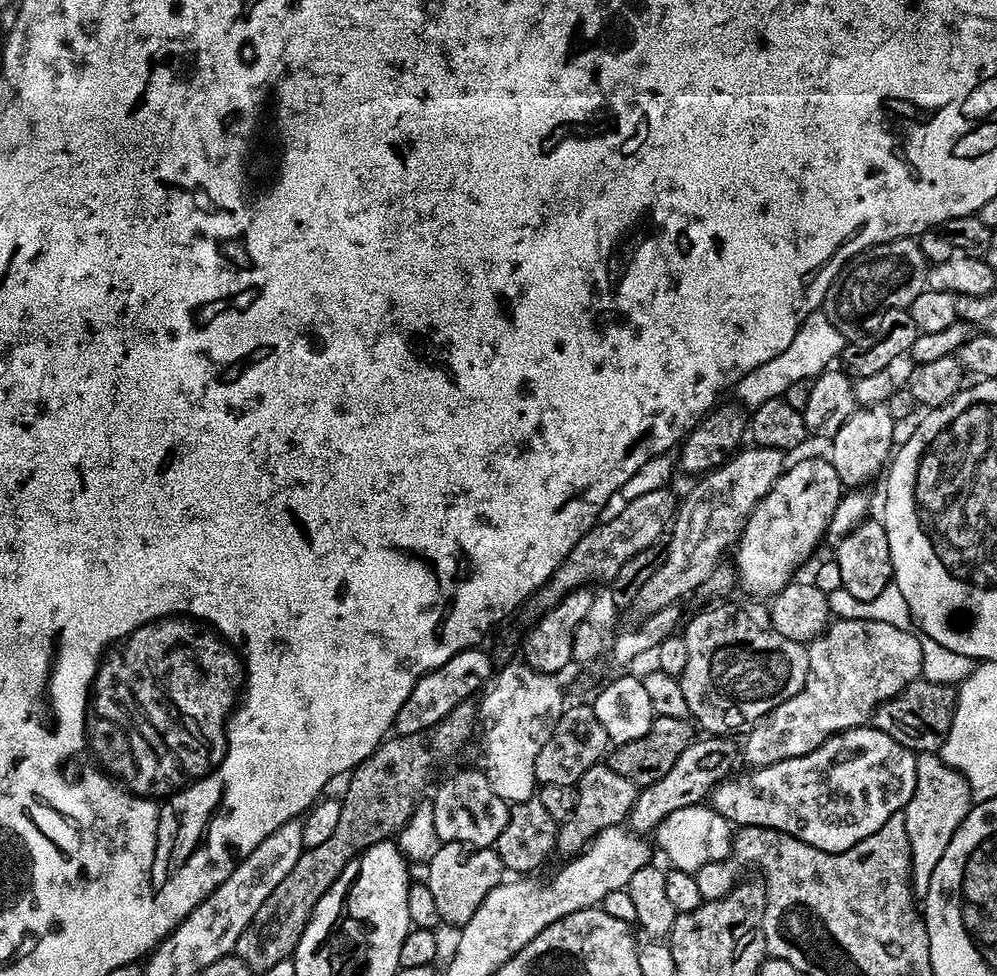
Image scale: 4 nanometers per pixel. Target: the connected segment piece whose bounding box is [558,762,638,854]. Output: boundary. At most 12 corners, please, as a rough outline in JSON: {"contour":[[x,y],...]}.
{"contour":[[590,766],[558,832],[579,853],[631,817],[638,785]]}

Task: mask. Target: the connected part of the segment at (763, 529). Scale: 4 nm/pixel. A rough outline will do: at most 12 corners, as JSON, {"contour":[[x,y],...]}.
{"contour":[[808,460],[785,467],[744,523],[738,584],[771,598],[812,552]]}

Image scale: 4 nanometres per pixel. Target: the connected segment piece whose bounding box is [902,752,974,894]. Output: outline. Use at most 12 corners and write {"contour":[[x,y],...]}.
{"contour":[[934,752],[917,755],[902,815],[910,884],[927,893],[974,797]]}

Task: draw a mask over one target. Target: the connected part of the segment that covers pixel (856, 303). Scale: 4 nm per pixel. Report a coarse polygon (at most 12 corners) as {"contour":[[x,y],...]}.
{"contour":[[915,239],[865,248],[833,279],[822,311],[841,330],[928,287]]}

